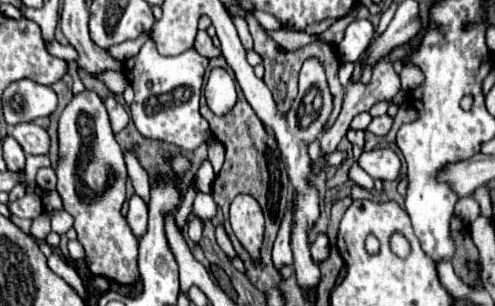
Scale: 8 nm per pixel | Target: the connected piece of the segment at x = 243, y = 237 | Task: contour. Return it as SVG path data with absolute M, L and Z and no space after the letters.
M239 194L229 206L229 222L237 240L249 250L253 258L259 258L259 248L263 244L263 212L257 200L249 194Z

